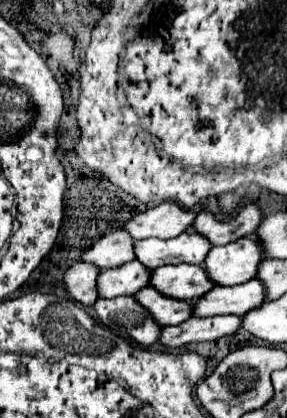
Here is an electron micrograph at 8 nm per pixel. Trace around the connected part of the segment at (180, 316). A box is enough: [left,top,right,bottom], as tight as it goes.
[134,286,192,326]

